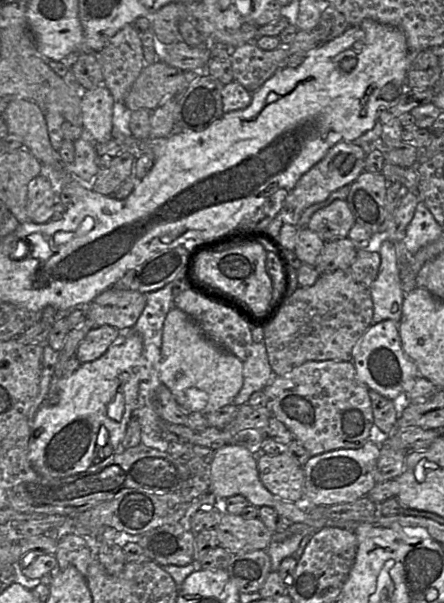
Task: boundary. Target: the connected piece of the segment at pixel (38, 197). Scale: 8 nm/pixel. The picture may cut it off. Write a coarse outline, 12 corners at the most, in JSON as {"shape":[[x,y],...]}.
{"shape":[[40,174],[28,186],[29,220],[46,223],[56,193]]}

